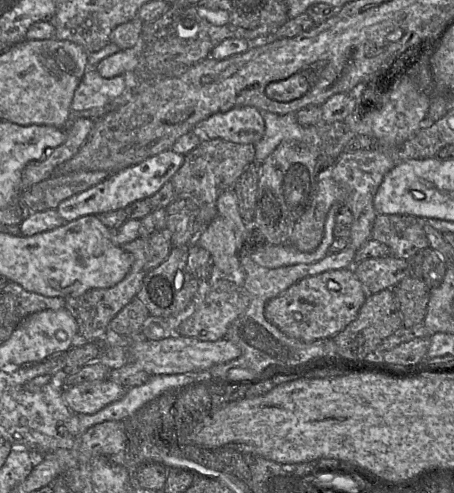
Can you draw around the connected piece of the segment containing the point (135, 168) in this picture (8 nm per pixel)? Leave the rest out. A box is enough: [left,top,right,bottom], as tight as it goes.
[56,149,185,222]

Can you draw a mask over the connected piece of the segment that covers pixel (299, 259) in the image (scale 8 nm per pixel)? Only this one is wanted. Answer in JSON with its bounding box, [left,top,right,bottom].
[249,213,335,269]

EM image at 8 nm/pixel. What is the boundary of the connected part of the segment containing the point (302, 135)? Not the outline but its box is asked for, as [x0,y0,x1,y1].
[255,111,318,162]

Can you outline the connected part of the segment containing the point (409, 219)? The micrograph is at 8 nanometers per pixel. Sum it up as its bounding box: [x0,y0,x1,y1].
[371,214,429,260]

